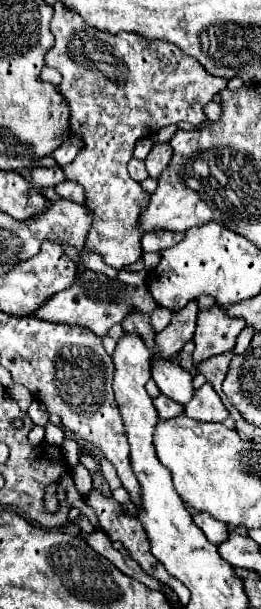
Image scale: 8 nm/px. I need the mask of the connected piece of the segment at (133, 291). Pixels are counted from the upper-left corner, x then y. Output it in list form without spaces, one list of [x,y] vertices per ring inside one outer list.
[[[85,270],[83,274],[77,274],[77,280],[71,288],[55,294],[41,306],[37,312],[37,318],[47,322],[59,322],[59,324],[77,324],[89,328],[97,336],[105,336],[113,324],[119,324],[129,312],[141,310],[151,314],[155,310],[155,300],[151,298],[149,290],[145,286],[127,286],[119,280],[109,280],[105,274],[97,274],[91,270]]]

